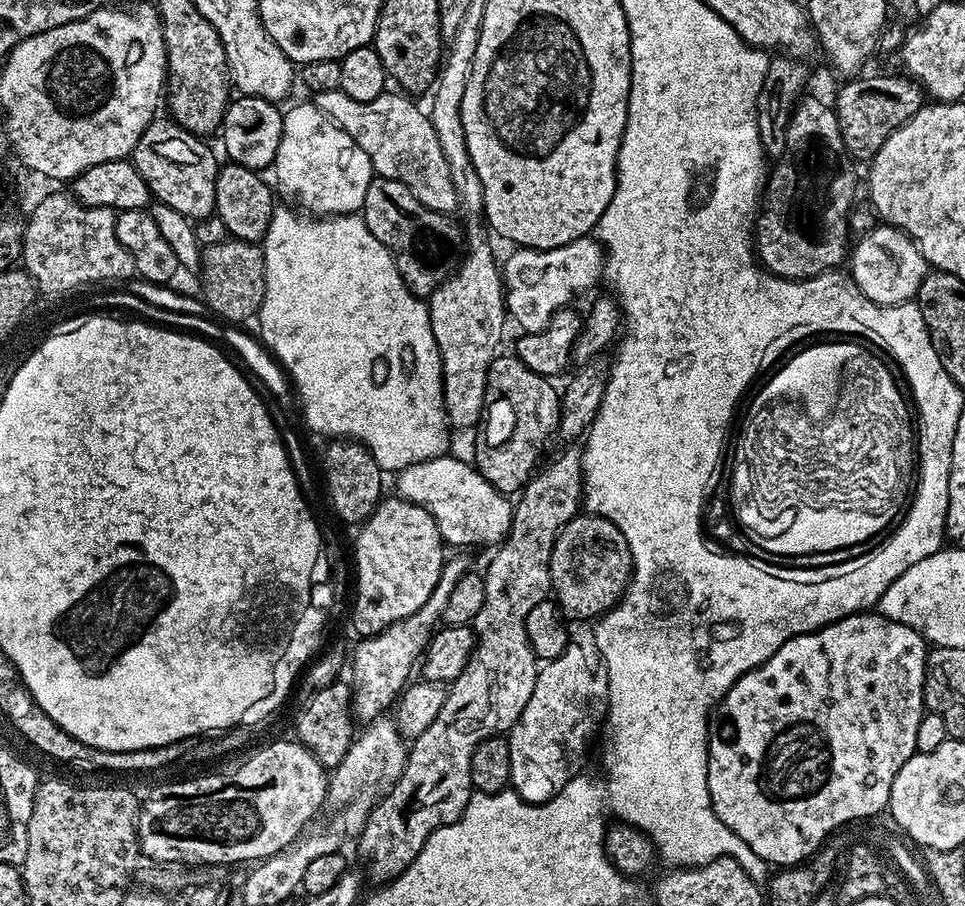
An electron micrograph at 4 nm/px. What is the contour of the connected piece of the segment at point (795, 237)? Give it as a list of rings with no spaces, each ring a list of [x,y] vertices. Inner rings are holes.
[[[801,99],[788,123],[788,137],[786,138],[786,150],[775,161],[776,169],[771,169],[766,180],[766,187],[762,192],[762,199],[758,204],[758,215],[754,220],[754,251],[759,263],[774,276],[780,276],[784,280],[808,280],[812,276],[819,276],[820,273],[829,270],[836,270],[841,267],[840,263],[847,261],[850,256],[850,233],[848,231],[848,215],[852,213],[852,205],[857,203],[856,196],[856,172],[853,161],[850,159],[845,147],[844,139],[840,136],[840,127],[836,117],[835,107],[831,103],[823,104],[820,100]]]

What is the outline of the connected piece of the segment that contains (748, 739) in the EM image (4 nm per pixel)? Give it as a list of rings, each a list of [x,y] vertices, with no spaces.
[[[865,610],[856,613],[854,616],[847,616],[841,620],[836,620],[834,623],[825,626],[825,628],[821,628],[819,632],[807,632],[805,636],[795,636],[792,640],[785,642],[762,666],[758,666],[754,670],[747,672],[742,678],[738,678],[738,682],[734,682],[734,686],[730,686],[730,690],[716,703],[716,707],[712,709],[712,715],[708,717],[708,789],[710,790],[710,798],[712,799],[712,808],[718,814],[718,818],[722,818],[722,822],[726,826],[730,826],[730,830],[734,830],[734,834],[738,834],[738,838],[742,838],[742,842],[746,842],[746,846],[750,846],[750,850],[754,850],[754,854],[758,854],[764,860],[768,861],[769,865],[795,866],[809,859],[823,845],[820,843],[835,828],[840,828],[843,824],[850,823],[851,820],[864,820],[867,816],[878,815],[880,811],[883,813],[887,809],[890,790],[894,786],[894,778],[898,774],[898,770],[902,770],[904,763],[917,753],[916,739],[918,738],[918,722],[922,722],[926,711],[924,707],[925,663],[926,641],[923,635],[902,622],[888,620],[886,617],[872,610]]]

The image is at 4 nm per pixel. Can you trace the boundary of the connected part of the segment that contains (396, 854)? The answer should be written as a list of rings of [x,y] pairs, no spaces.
[[[579,447],[558,453],[524,485],[518,496],[520,501],[515,501],[508,537],[491,553],[492,561],[482,572],[485,598],[482,608],[470,623],[476,645],[472,647],[468,664],[447,689],[442,710],[438,710],[438,718],[434,718],[434,722],[430,722],[430,726],[422,730],[417,740],[411,741],[402,774],[377,800],[358,837],[360,852],[368,859],[368,876],[373,880],[373,885],[383,886],[389,880],[398,879],[406,866],[410,866],[410,862],[418,858],[422,846],[426,846],[426,838],[430,838],[434,830],[450,826],[462,818],[474,791],[470,782],[470,758],[474,758],[474,750],[487,736],[511,732],[522,710],[526,710],[526,702],[530,702],[534,694],[538,661],[530,646],[530,638],[526,638],[524,619],[526,614],[530,614],[530,610],[534,610],[534,606],[538,606],[538,602],[549,599],[552,587],[550,554],[554,550],[556,535],[560,533],[560,527],[570,522],[581,507],[584,495],[581,455]]]

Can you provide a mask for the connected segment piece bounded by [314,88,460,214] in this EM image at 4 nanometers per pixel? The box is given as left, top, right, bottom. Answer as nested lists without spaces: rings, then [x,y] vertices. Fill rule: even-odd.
[[[339,88],[318,92],[314,96],[316,108],[325,112],[337,126],[346,130],[346,134],[350,134],[350,138],[354,138],[354,142],[358,142],[358,146],[362,146],[362,150],[366,150],[366,158],[370,158],[370,166],[376,176],[402,182],[402,186],[406,186],[406,190],[410,190],[410,194],[414,194],[414,198],[418,198],[418,202],[422,202],[422,206],[430,210],[445,214],[452,214],[452,211],[455,213],[460,199],[456,193],[454,178],[450,178],[446,156],[442,154],[442,146],[438,143],[438,134],[434,134],[429,113],[425,109],[423,112],[412,100],[415,99],[392,90],[384,91],[381,96],[374,98],[374,102],[354,102],[350,94],[340,91]]]

